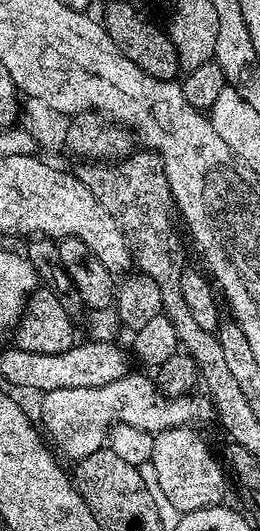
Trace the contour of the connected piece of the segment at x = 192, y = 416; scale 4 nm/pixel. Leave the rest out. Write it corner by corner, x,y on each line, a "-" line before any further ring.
130,372
122,380
114,380
114,384
102,384
102,388
54,388
47,391
41,398
44,399
40,402
41,423
39,422
39,425
51,443
54,446
56,444
55,449
61,455
64,453
66,457
72,458
71,460
79,460
98,452
107,443
108,431
117,422
132,424
134,428
142,428
155,436
175,426
191,427
196,424
192,422
200,422
207,414
210,414
210,406
207,401
199,402
196,396
167,398
149,375
147,378
146,375
136,374
136,372

